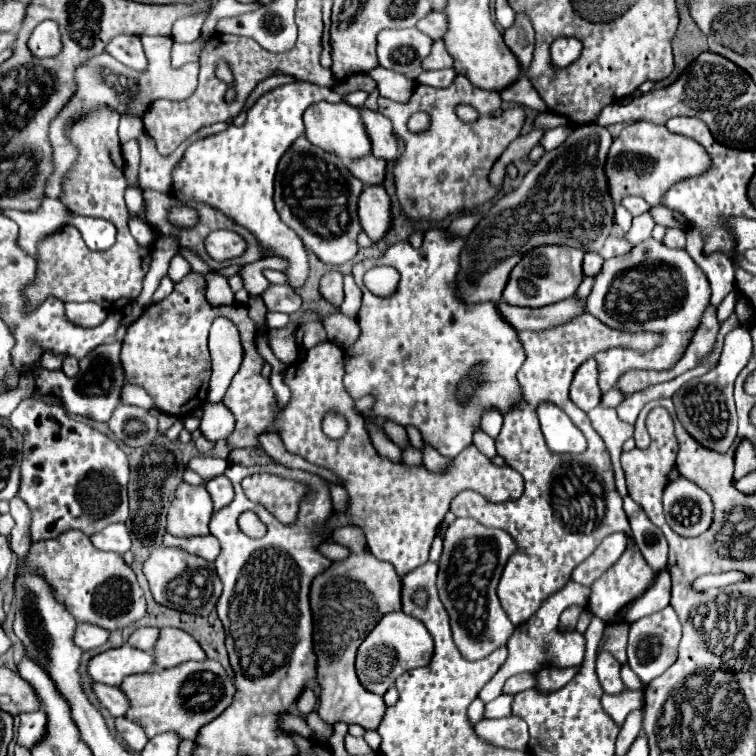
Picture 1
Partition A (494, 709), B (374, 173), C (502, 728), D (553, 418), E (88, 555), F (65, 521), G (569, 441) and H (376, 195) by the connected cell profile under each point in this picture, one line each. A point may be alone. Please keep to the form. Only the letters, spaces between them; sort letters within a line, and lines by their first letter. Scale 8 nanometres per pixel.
A
B
C
D G
E
F
H

